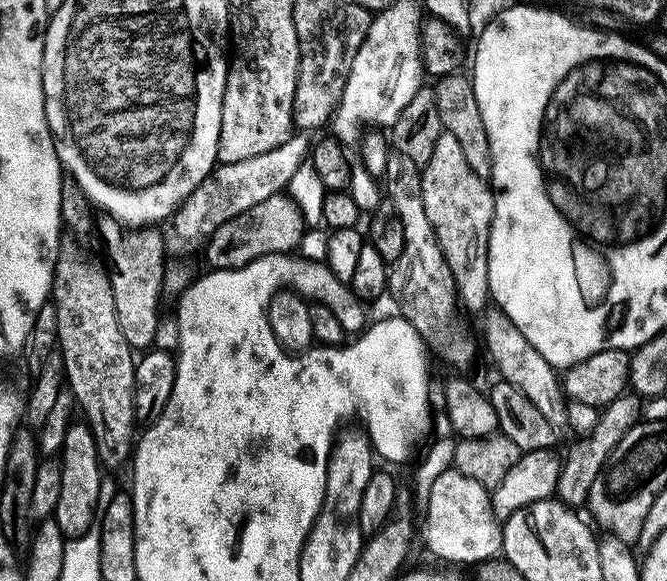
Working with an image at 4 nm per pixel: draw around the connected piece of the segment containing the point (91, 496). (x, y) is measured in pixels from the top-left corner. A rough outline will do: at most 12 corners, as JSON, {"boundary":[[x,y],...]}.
{"boundary":[[87,423],[60,448],[55,520],[65,538],[98,520],[102,465]]}

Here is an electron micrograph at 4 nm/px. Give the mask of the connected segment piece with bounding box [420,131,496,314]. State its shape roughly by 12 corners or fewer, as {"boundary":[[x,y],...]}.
{"boundary":[[440,133],[420,185],[459,301],[483,313],[496,205]]}

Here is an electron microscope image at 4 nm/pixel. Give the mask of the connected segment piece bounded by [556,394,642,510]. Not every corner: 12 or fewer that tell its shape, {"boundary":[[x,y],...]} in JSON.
{"boundary":[[639,395],[600,409],[563,459],[556,496],[573,510],[614,446],[642,420]]}

